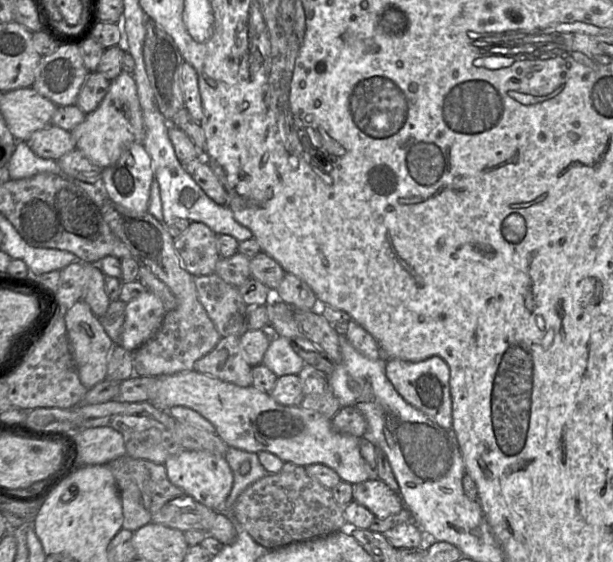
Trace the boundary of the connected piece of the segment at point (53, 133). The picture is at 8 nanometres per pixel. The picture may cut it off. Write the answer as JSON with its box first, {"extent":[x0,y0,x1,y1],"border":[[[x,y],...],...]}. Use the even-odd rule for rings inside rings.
{"extent":[26,124,76,160],"border":[[[53,124],[35,131],[26,143],[37,156],[52,160],[58,160],[64,154],[76,149],[71,131]]]}

